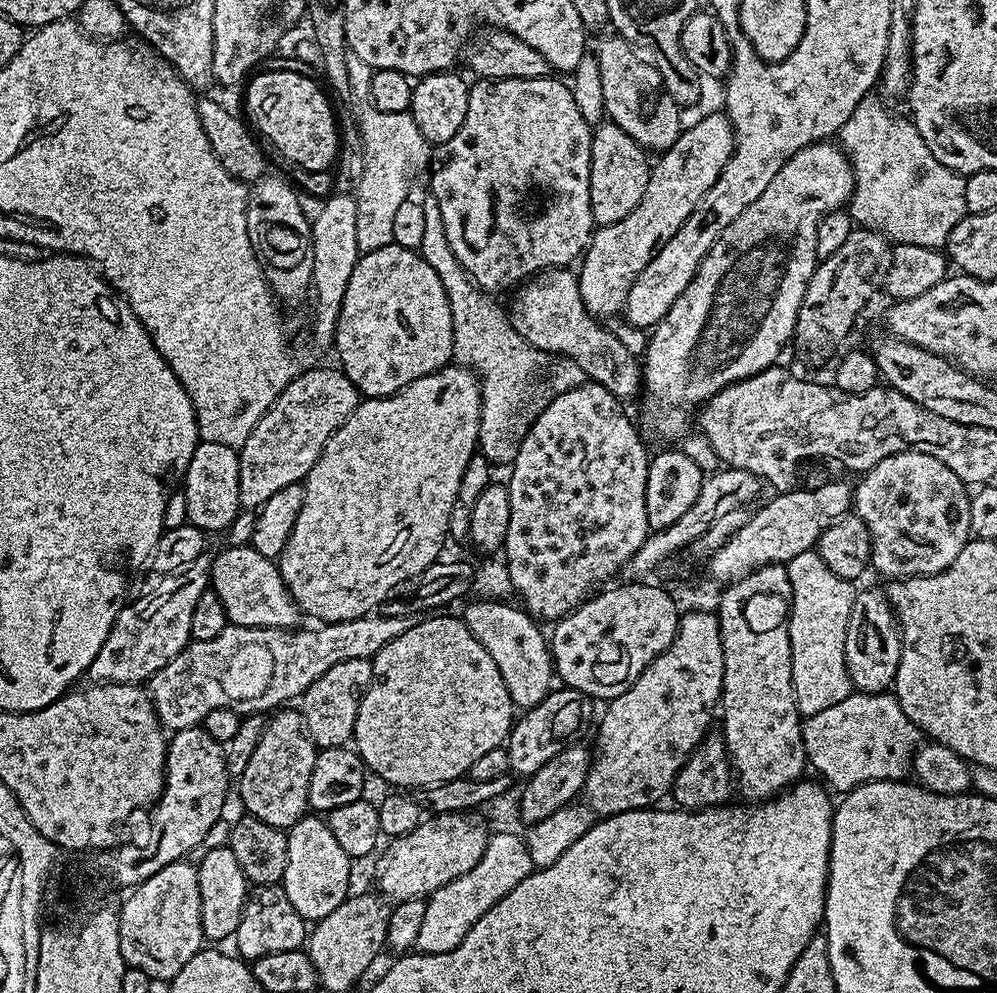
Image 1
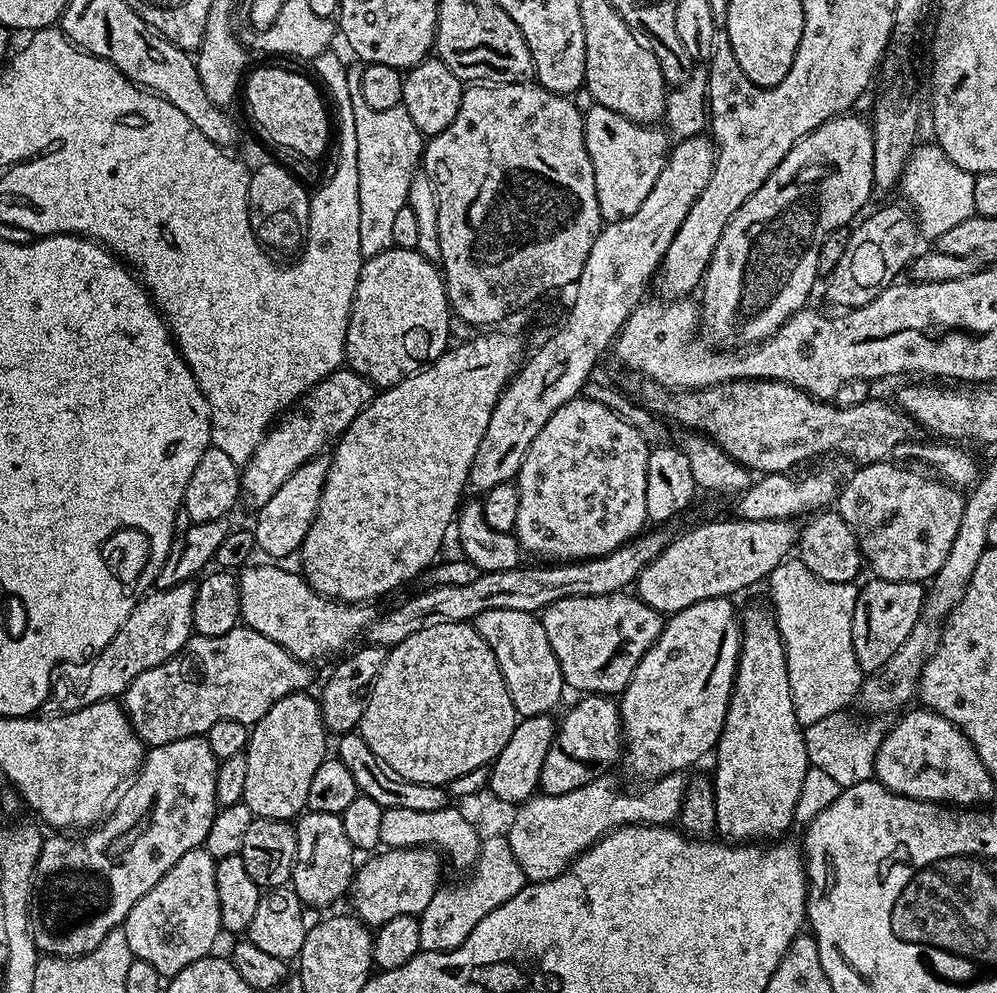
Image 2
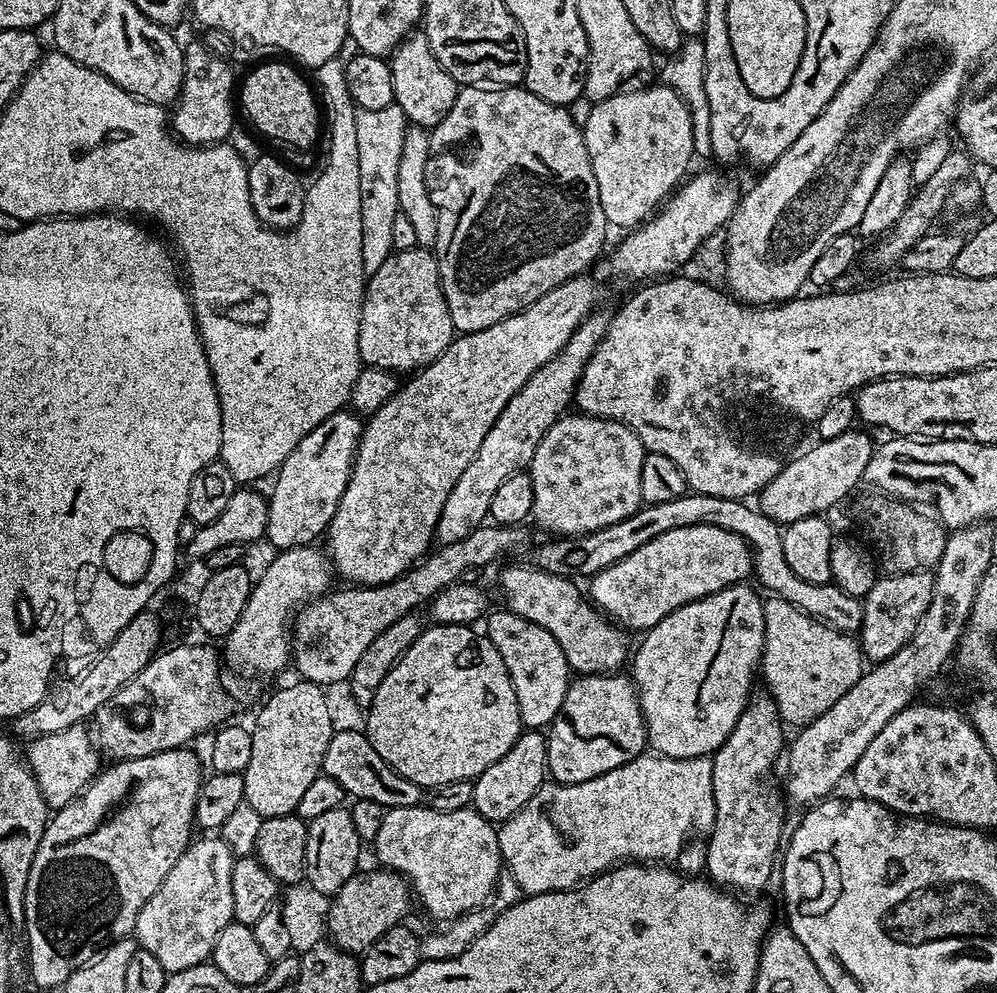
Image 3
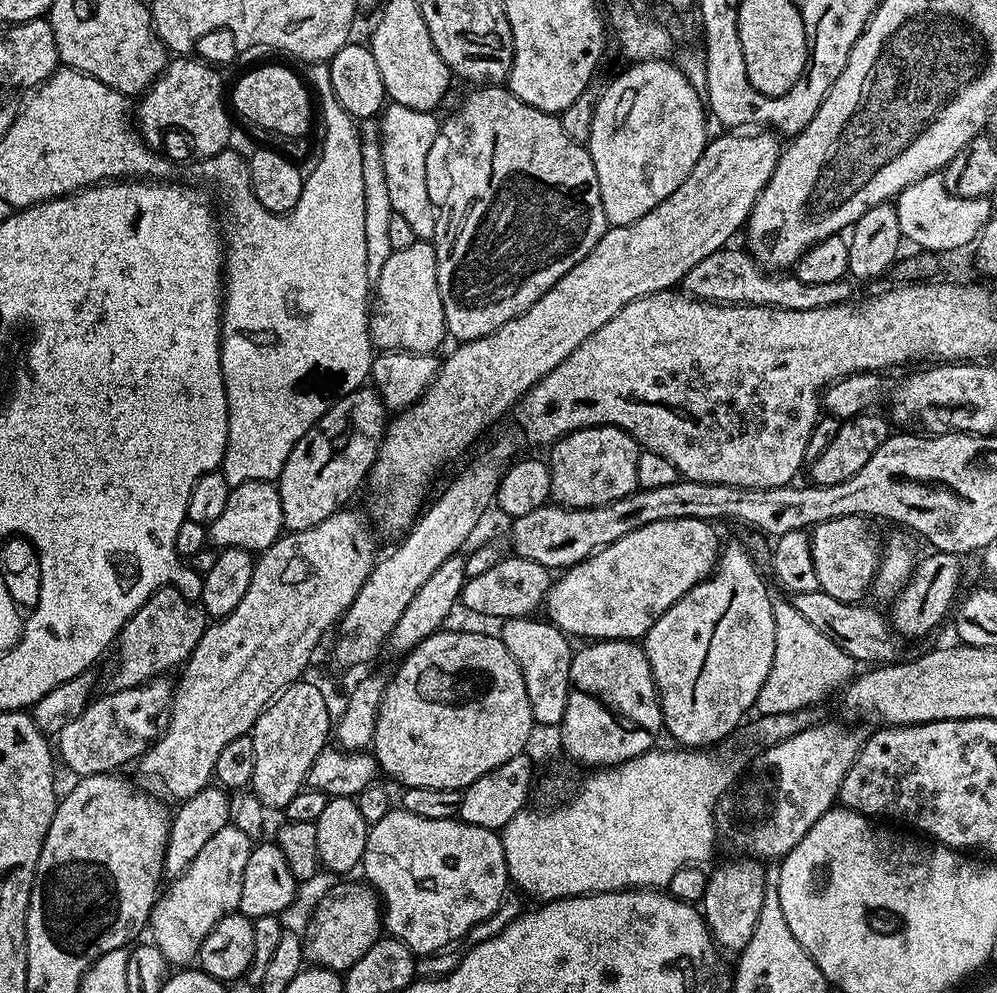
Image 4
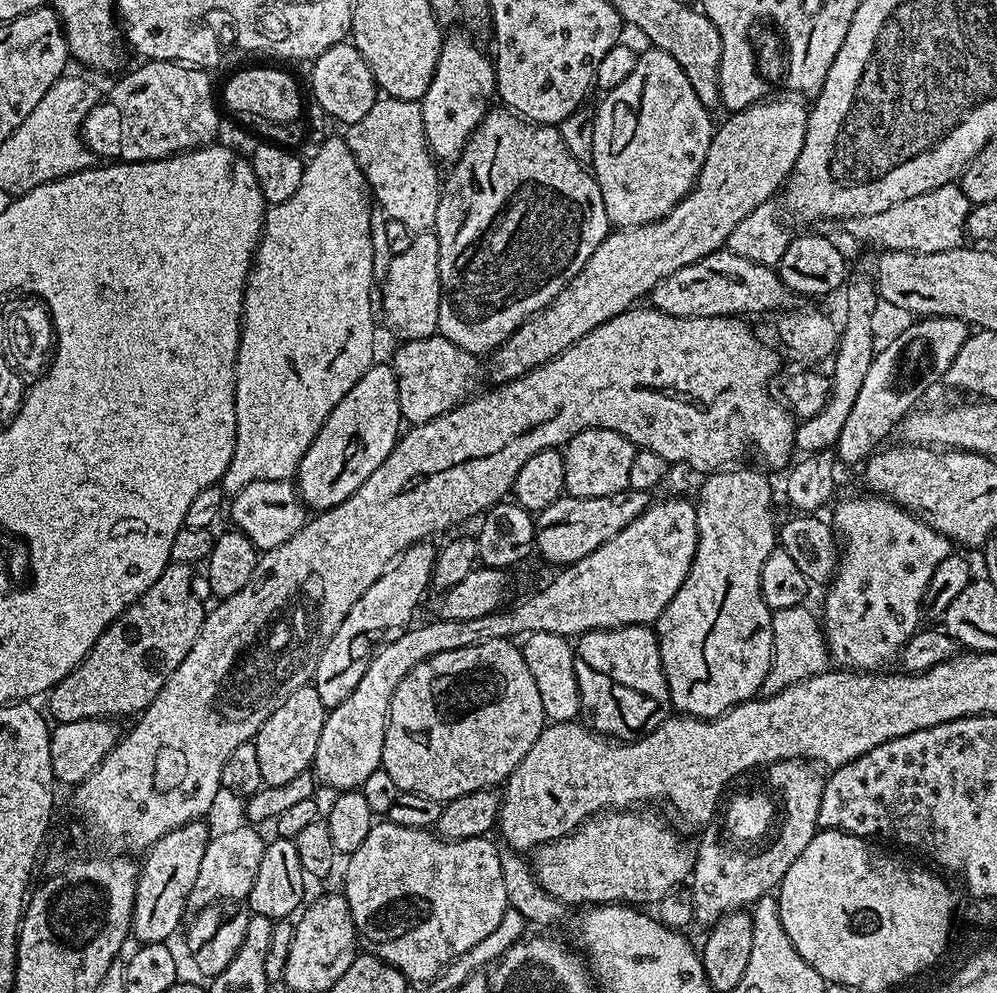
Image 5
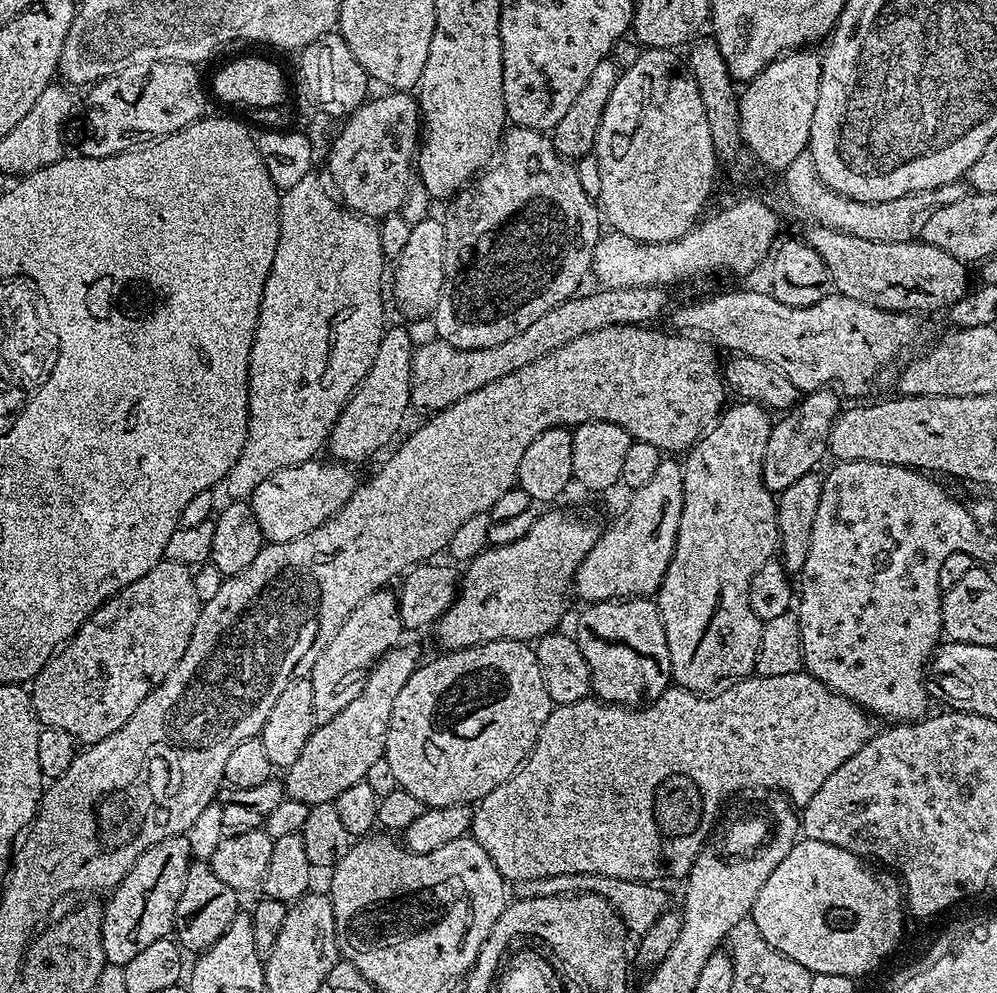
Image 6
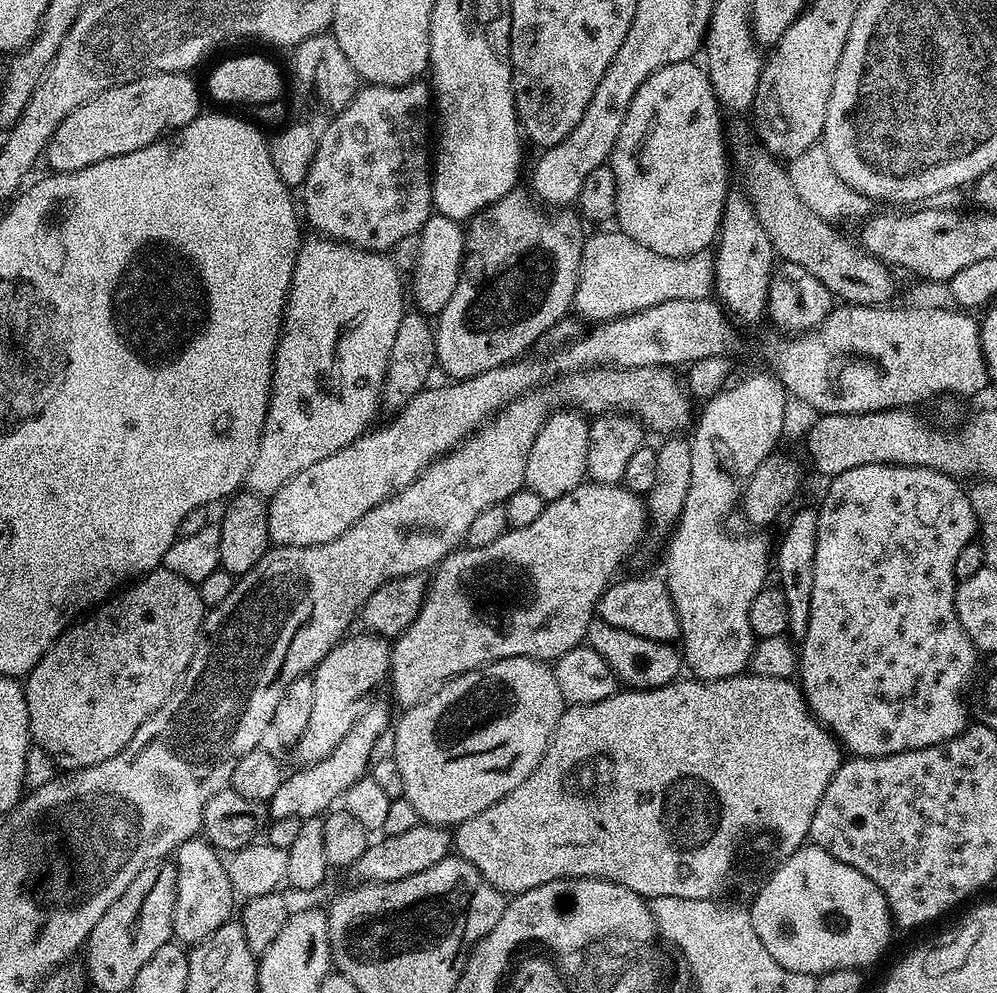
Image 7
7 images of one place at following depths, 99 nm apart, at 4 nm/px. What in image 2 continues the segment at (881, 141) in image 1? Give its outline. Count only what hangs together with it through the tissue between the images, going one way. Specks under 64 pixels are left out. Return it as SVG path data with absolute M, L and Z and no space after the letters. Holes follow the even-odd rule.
M921 143L912 151L912 157L904 168L904 173L898 185L903 199L910 205L916 223L920 226L921 237L939 238L946 230L954 230L958 222L966 222L976 215L974 206L974 182L976 176L962 170L962 166L954 166L950 158L936 143Z

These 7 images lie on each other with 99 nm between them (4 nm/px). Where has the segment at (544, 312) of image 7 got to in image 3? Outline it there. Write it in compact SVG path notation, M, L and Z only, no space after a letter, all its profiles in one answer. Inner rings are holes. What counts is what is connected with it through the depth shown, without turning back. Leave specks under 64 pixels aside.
M527 86L461 87L454 98L454 106L450 106L450 114L446 114L446 118L442 118L442 122L431 129L425 180L438 214L438 238L434 255L440 271L440 285L450 310L453 329L460 334L486 330L486 326L494 326L494 322L502 322L506 317L538 302L538 298L554 290L554 286L562 286L562 282L587 273L588 264L594 263L596 255L604 248L604 235L610 232L608 219L602 214L598 182L590 166L583 127L576 124L565 105L546 102L546 98L538 98L538 94L534 94Z

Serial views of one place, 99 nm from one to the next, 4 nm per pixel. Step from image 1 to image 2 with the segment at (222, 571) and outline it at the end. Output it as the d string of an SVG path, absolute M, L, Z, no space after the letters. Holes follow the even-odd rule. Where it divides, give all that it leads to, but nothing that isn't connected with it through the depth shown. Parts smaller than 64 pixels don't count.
M252 562L239 573L240 617L258 634L278 642L296 660L324 660L335 652L343 653L351 640L365 635L374 619L367 603L345 604L343 600L322 596L308 585L299 571L287 572L276 562Z

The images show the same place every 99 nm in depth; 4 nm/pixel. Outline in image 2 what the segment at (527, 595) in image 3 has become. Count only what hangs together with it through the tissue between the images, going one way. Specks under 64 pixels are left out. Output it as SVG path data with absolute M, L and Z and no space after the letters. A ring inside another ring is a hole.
M623 591L612 592L608 596L562 598L544 609L542 623L546 630L546 638L550 638L554 658L558 658L558 666L562 670L565 685L571 691L573 688L574 691L580 692L576 694L611 697L613 694L623 693L638 662L642 662L646 650L650 650L650 646L654 646L654 642L660 637L666 620L661 613L646 606L646 602L642 602L639 596Z

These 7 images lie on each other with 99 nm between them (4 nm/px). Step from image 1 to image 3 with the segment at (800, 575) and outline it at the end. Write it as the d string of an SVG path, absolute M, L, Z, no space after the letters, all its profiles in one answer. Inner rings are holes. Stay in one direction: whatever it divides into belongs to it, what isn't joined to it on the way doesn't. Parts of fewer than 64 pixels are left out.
M772 596L764 600L762 672L763 668L764 680L768 683L767 695L776 703L781 721L788 726L793 724L793 729L799 730L814 722L814 718L826 714L826 710L830 710L830 706L834 706L834 702L838 702L838 698L842 698L842 694L846 694L846 690L850 690L850 686L858 682L858 678L866 671L866 657L860 651L859 643L849 633L840 632L829 624L815 620L780 596Z

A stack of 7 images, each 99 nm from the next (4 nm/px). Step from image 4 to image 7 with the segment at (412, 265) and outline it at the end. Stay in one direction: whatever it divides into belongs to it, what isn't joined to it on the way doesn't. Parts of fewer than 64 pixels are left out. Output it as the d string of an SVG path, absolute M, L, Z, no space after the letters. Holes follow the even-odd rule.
M433 214L418 235L422 247L418 250L418 266L410 273L410 296L416 299L415 307L419 311L429 318L436 318L454 295L454 286L458 286L466 232L461 221Z

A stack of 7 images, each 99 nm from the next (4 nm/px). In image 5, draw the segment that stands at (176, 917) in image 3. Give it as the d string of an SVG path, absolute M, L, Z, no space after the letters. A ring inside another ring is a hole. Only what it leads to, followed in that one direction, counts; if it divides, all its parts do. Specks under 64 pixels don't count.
M243 826L230 834L218 834L209 839L206 854L202 854L202 866L198 869L198 878L188 895L187 907L199 910L208 904L217 902L244 902L254 886L254 874L258 874L258 862L262 862L265 837L260 837L257 829Z

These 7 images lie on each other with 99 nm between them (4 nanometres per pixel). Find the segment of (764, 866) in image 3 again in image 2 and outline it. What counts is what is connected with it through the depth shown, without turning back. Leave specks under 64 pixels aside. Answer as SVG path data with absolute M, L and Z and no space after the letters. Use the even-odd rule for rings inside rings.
M752 604L739 613L740 660L736 663L736 677L732 683L732 697L726 710L720 740L716 743L716 832L728 842L768 842L780 838L792 824L792 815L804 792L804 779L810 772L804 728L794 714L794 698L790 694L790 674L786 666L786 652L771 607Z

